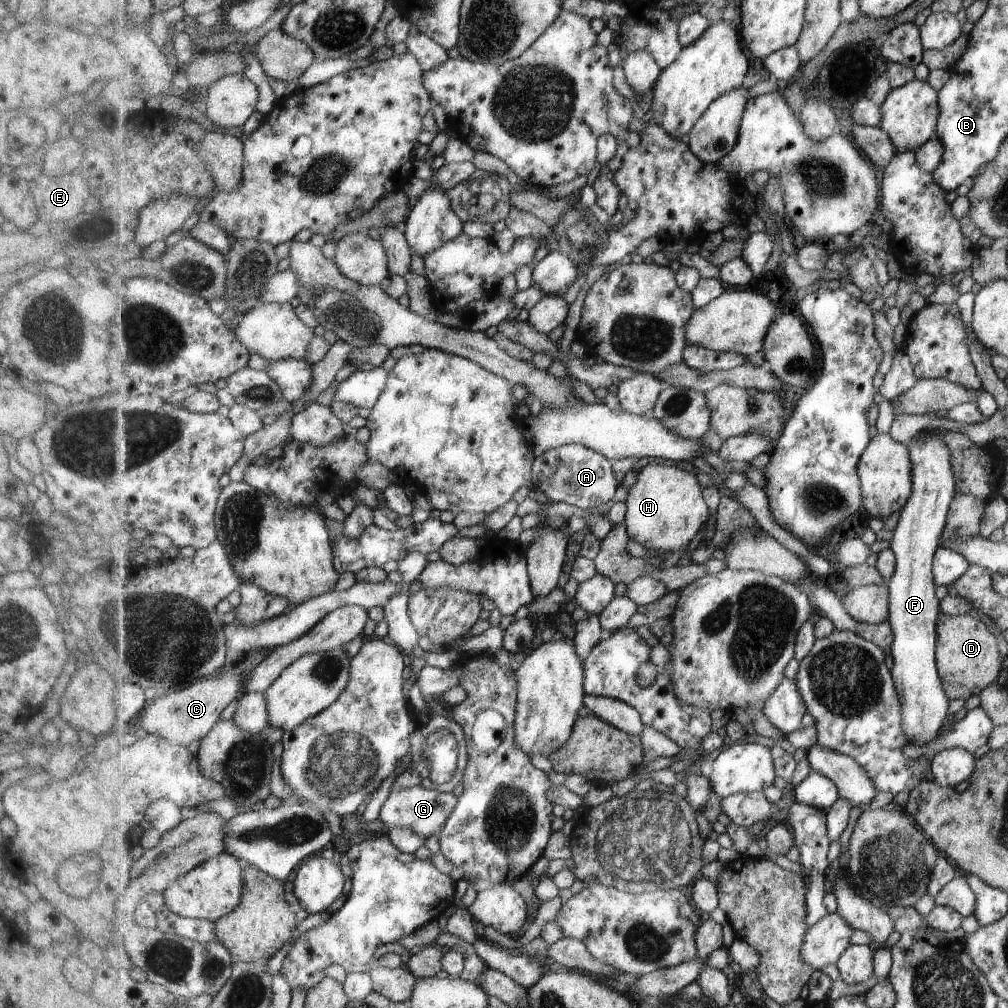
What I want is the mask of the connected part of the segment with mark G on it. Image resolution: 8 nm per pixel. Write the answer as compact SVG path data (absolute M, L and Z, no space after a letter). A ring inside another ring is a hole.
M420 785L414 788L401 788L401 790L397 788L397 790L391 790L389 797L385 799L378 820L384 824L386 831L393 828L409 828L421 834L423 838L429 838L429 836L439 838L447 818L451 816L457 804L458 797L454 793L441 793Z

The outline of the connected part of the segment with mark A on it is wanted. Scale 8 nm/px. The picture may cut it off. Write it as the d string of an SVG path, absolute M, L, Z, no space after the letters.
M567 444L539 455L533 464L533 487L539 488L553 503L564 502L595 510L615 498L620 482L613 470L614 461L581 444Z

